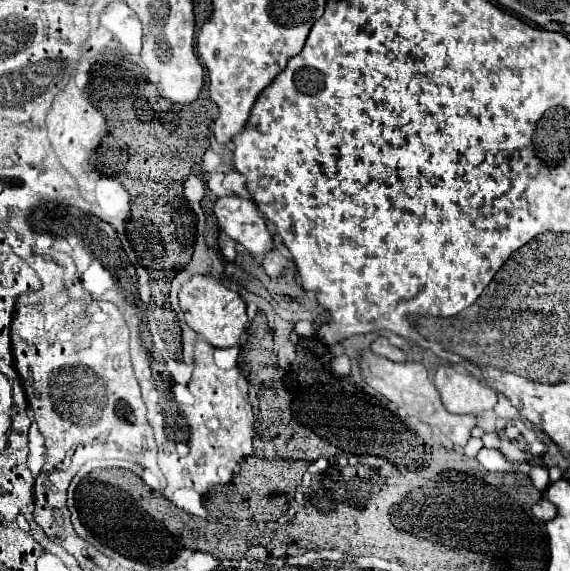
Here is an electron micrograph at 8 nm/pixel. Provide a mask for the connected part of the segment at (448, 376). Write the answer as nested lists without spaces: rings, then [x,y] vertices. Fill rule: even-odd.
[[[439,365],[435,373],[435,387],[441,393],[441,401],[451,413],[483,413],[493,409],[497,403],[497,393],[485,385],[485,381],[459,373],[451,365]]]

